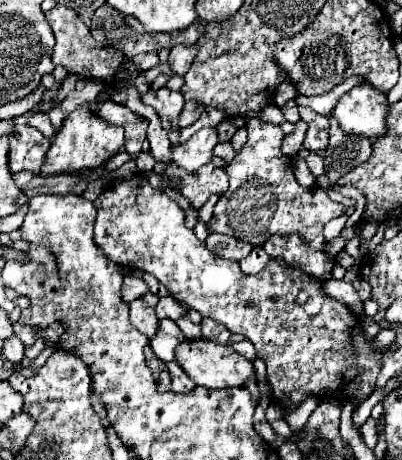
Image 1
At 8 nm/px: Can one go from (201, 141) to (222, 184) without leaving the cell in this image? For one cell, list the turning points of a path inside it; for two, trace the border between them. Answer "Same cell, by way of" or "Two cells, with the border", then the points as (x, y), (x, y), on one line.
Two cells, with the border (173, 161), (181, 169), (186, 169), (187, 173), (195, 173), (196, 170), (211, 162)

